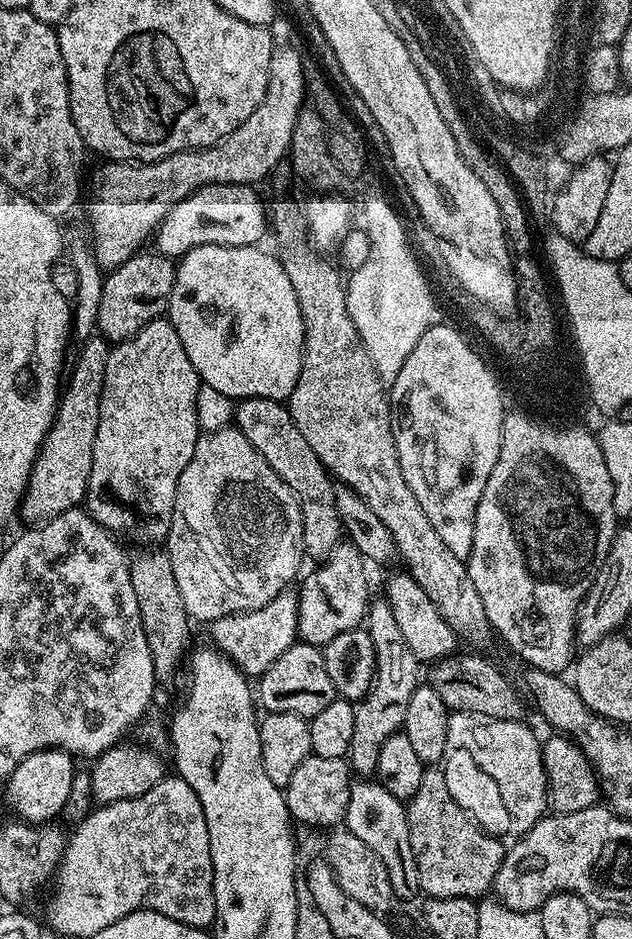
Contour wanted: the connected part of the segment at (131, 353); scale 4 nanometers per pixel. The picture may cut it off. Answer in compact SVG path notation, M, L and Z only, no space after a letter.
M167 318L151 320L145 328L138 330L138 334L134 334L128 340L119 341L109 351L106 362L106 382L102 386L102 402L98 410L98 434L94 434L94 458L88 479L86 511L97 523L117 537L129 536L130 539L137 540L140 546L160 546L167 541L174 514L174 498L178 494L178 478L182 478L182 470L186 470L186 462L194 458L194 446L200 441L202 435L196 413L196 395L201 383L200 375L194 370L190 358L186 358L186 350L182 346L182 338L178 338L178 330L174 330L174 326Z

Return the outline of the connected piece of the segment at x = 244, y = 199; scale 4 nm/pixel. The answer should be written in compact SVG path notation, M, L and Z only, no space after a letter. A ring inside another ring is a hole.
M208 184L191 192L166 214L154 233L154 248L159 255L179 258L194 246L253 246L264 236L266 210L255 187L246 184Z

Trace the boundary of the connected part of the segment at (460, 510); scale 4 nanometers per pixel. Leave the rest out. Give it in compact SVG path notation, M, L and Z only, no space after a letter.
M437 322L422 334L422 338L418 338L418 346L414 346L410 358L402 362L402 370L398 370L398 378L390 382L388 392L392 433L406 486L414 490L414 498L418 498L418 506L422 506L422 514L430 518L430 526L438 530L438 538L442 538L446 547L463 561L467 561L474 546L478 502L482 490L486 490L486 478L490 478L490 470L494 470L494 462L498 462L500 435L506 415L504 400L500 397L501 381L484 362L485 357L480 357L468 345L467 338L458 329Z

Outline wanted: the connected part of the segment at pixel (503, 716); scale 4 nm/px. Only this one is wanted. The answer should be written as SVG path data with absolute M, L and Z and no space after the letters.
M453 654L431 665L430 683L434 690L446 702L449 713L469 712L482 714L495 720L523 721L524 704L520 701L521 693L487 660L484 656L460 656Z

